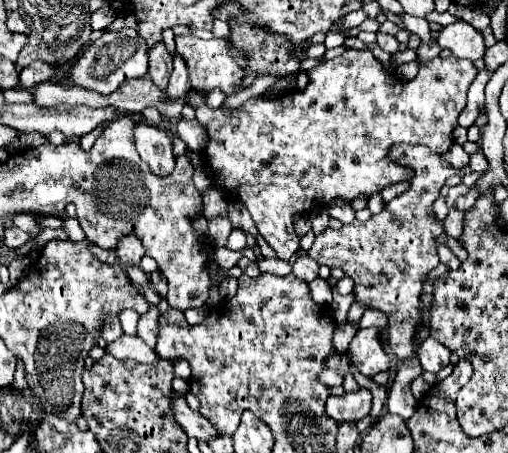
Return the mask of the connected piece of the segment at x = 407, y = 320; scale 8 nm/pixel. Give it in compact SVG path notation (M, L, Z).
M391 145L389 159L401 167L409 167L415 173L409 191L397 195L383 207L381 213L373 215L365 223L353 221L341 229L327 227L315 237L315 243L307 255L319 265L343 269L345 275L355 281L355 301L361 301L369 309L379 309L387 315L387 343L399 359L407 359L413 353L415 329L421 321L421 283L439 263L437 239L445 235L443 223L439 223L433 213L433 203L439 197L447 177L457 175L459 169L451 167L443 155L425 145Z

